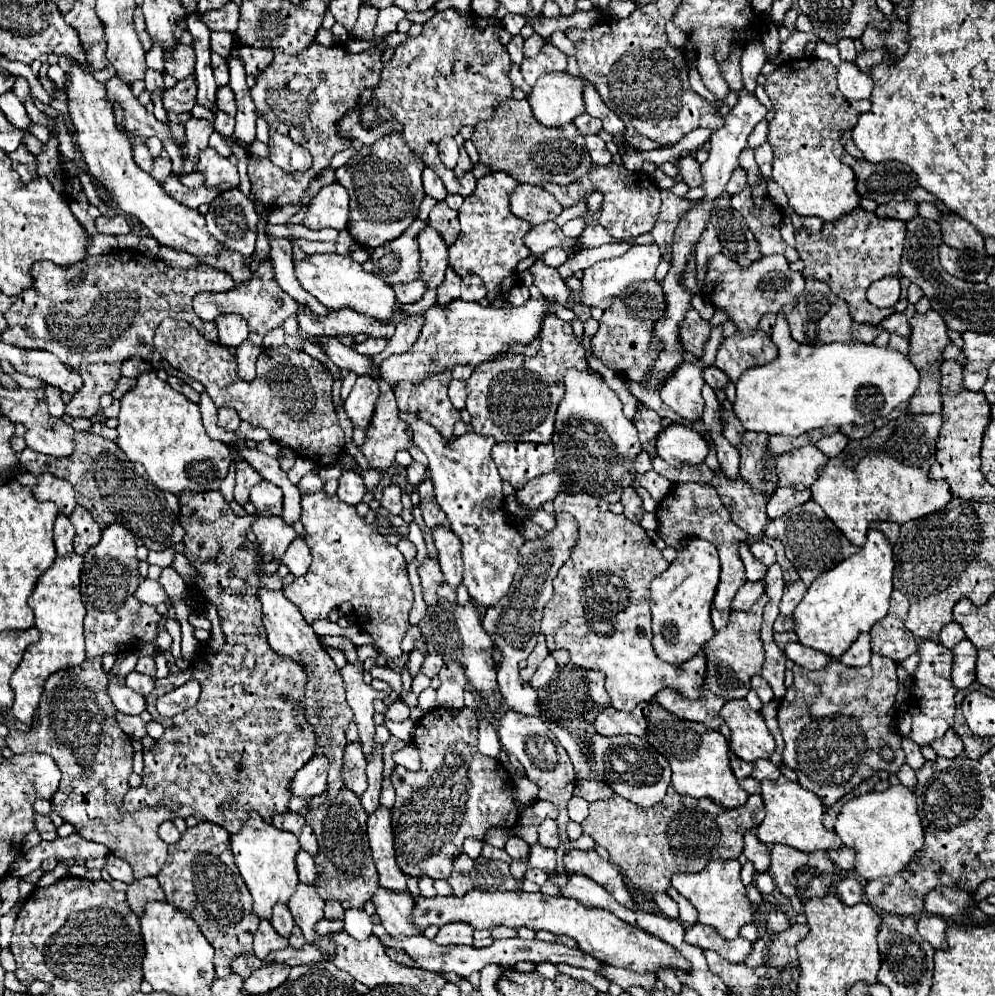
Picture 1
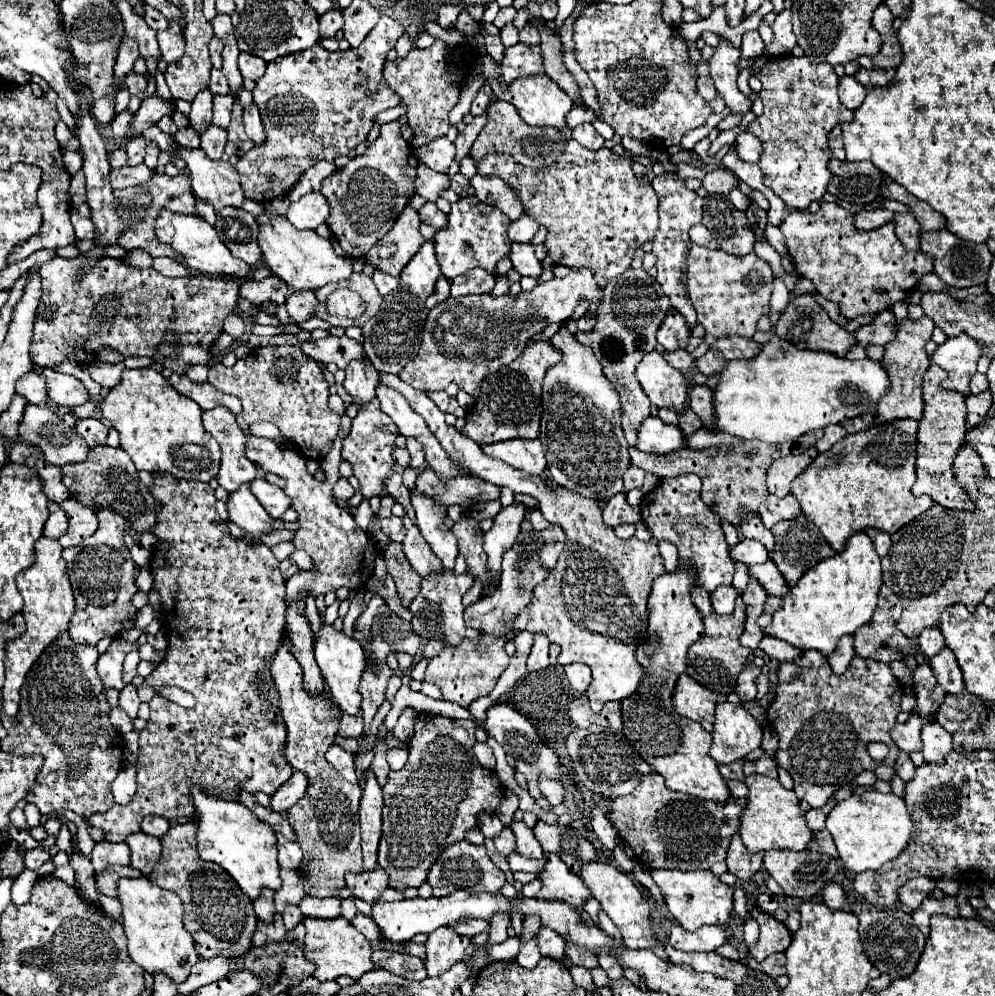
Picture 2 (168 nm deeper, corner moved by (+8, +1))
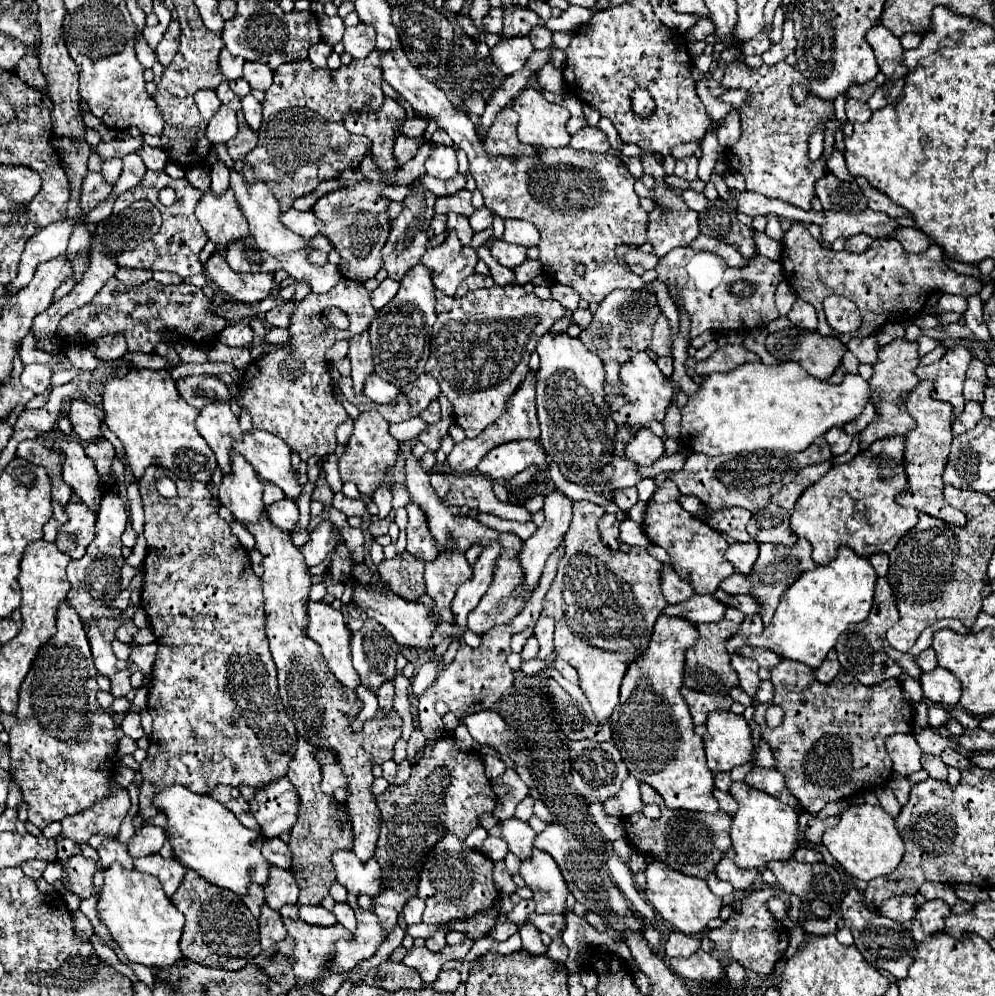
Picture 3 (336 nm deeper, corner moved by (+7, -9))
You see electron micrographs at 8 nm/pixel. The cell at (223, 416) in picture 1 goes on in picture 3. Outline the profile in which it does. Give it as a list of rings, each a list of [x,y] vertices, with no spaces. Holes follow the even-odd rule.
[[[215,400],[207,404],[199,418],[195,420],[195,426],[203,440],[209,444],[209,448],[217,456],[217,464],[221,466],[223,474],[227,474],[229,468],[229,450],[231,450],[231,440],[239,440],[243,436],[237,416],[231,412],[229,402]]]

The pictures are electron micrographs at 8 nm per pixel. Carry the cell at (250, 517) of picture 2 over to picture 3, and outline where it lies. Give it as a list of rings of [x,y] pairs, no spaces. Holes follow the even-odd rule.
[[[231,450],[231,472],[223,476],[219,486],[219,500],[239,522],[259,520],[265,504],[261,500],[263,482],[247,464],[247,460]]]

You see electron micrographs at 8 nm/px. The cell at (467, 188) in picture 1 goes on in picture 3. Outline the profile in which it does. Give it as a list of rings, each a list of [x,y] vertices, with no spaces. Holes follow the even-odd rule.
[[[459,190],[459,192],[453,194],[453,196],[437,198],[435,212],[437,212],[437,214],[449,214],[449,212],[455,212],[455,214],[471,216],[471,214],[473,214],[471,192],[469,192],[469,190]]]

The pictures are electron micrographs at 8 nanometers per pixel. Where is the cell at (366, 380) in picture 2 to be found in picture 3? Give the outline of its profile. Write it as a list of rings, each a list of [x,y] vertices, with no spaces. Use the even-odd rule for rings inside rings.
[[[361,332],[349,340],[349,354],[347,358],[351,360],[351,378],[353,378],[353,388],[357,394],[363,392],[363,382],[365,378],[373,372],[373,352],[371,352],[371,342],[369,342],[369,332]]]

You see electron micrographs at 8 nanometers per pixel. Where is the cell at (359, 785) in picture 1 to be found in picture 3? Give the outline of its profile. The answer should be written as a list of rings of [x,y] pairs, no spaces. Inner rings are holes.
[[[333,762],[333,764],[323,764],[323,766],[321,766],[321,776],[323,776],[323,780],[321,780],[321,790],[323,790],[325,794],[331,794],[335,788],[345,788],[345,786],[347,786],[347,778],[345,778],[341,772],[343,772],[343,770],[339,768],[337,762]]]

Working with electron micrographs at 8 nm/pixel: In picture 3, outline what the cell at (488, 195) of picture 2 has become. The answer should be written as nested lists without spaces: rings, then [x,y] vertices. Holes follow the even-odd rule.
[[[481,208],[481,210],[473,212],[473,216],[469,218],[473,232],[483,232],[485,228],[491,226],[491,222],[493,222],[493,214],[489,212],[489,208]]]

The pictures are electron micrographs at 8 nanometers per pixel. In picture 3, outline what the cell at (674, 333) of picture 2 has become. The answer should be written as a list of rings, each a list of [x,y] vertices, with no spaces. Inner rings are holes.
[[[661,314],[653,326],[653,338],[651,338],[651,346],[649,346],[657,356],[669,356],[671,354],[671,346],[669,346],[669,322],[667,318]]]

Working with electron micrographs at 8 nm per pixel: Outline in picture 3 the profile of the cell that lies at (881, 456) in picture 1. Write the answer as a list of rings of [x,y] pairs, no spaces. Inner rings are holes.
[[[891,436],[871,444],[867,450],[859,452],[849,464],[833,466],[819,484],[813,484],[803,492],[799,504],[795,504],[791,514],[791,532],[797,538],[805,538],[813,546],[815,564],[827,564],[835,558],[841,544],[849,546],[855,554],[869,558],[871,554],[889,554],[899,538],[917,524],[917,510],[905,510],[895,504],[895,496],[905,490],[905,464],[903,464],[903,436]]]

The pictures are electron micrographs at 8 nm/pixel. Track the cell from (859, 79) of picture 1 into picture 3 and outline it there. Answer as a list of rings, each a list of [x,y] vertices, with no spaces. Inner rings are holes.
[[[847,98],[847,120],[849,122],[867,122],[871,118],[873,110],[869,108],[867,102],[855,100],[855,98]]]

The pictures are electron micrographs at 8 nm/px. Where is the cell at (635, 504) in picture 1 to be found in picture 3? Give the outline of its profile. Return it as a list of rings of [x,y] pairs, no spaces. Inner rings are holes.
[[[605,514],[601,520],[599,520],[599,536],[601,536],[601,542],[611,548],[611,550],[619,550],[621,546],[621,538],[619,538],[619,522],[613,514]]]

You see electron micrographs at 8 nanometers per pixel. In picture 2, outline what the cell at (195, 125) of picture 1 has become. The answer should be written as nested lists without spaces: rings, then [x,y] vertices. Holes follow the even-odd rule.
[[[202,90],[196,94],[196,98],[192,100],[192,110],[190,110],[190,128],[196,130],[198,136],[202,136],[208,126],[212,124],[212,92],[210,90]]]

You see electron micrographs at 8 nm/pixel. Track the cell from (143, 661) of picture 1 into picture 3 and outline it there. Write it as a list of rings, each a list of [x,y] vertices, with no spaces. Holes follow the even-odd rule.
[[[121,670],[117,672],[113,678],[111,678],[111,694],[115,698],[123,698],[131,692],[131,684],[129,684],[129,676],[131,672],[129,670]]]

